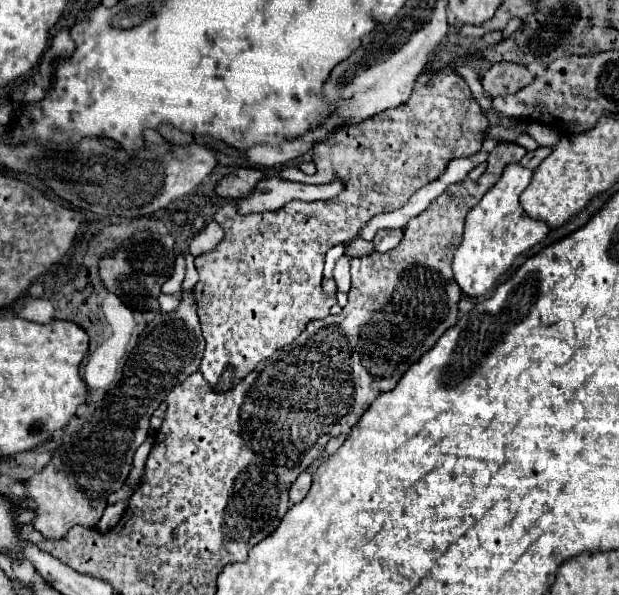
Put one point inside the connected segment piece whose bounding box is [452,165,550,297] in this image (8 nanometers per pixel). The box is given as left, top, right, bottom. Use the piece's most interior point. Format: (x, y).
(497, 230)

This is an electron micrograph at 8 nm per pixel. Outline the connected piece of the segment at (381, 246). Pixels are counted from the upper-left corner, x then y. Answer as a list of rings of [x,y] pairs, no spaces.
[[[382,229],[374,237],[376,251],[390,251],[402,241],[402,229]]]

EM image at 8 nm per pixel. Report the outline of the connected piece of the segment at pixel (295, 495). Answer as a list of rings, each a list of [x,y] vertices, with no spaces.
[[[304,471],[304,473],[292,483],[292,487],[290,487],[290,501],[292,501],[292,503],[300,503],[300,501],[306,497],[306,493],[308,493],[310,483],[312,483],[312,475]]]

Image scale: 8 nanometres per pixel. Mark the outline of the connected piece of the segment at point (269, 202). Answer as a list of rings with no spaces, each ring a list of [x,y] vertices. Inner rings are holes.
[[[268,177],[264,183],[258,183],[256,191],[250,197],[238,199],[236,205],[246,215],[248,211],[262,213],[262,211],[276,211],[290,201],[318,201],[318,199],[332,199],[344,191],[344,181],[332,181],[324,185],[304,185],[286,181],[280,177]]]

